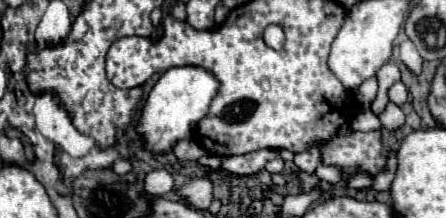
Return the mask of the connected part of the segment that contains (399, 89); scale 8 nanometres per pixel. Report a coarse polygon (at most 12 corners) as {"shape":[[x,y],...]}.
{"shape":[[395,82],[389,88],[389,100],[401,106],[407,100],[407,86]]}

